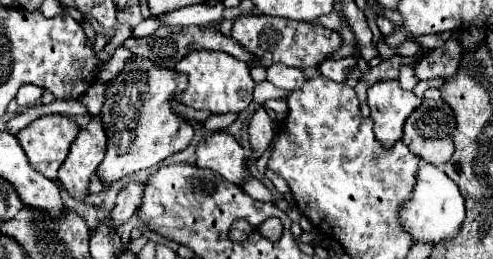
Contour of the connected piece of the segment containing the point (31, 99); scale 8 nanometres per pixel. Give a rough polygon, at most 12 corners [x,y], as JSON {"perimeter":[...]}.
{"perimeter":[[22,86],[16,95],[19,106],[41,102],[44,90]]}

